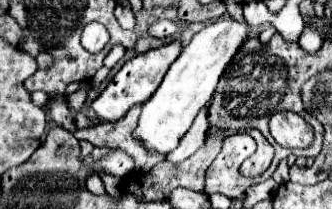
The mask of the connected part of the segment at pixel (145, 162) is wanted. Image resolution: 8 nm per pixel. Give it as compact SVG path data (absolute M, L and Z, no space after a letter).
M133 107L123 119L115 123L101 123L89 129L79 129L77 139L79 141L89 141L91 145L97 147L109 147L109 149L121 149L135 161L135 171L147 173L151 171L161 157L147 157L147 151L131 139L131 131L135 129L135 119L139 117L139 107Z

